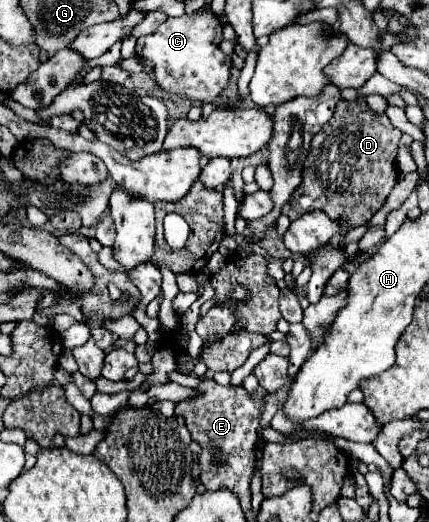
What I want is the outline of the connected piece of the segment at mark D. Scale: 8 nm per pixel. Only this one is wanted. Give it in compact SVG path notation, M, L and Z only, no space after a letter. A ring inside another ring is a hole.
M364 99L338 101L334 117L314 135L304 161L302 185L298 189L304 197L310 197L310 209L320 209L348 227L370 221L398 179L394 161L400 137L402 131L386 115L370 113ZM374 197L378 197L378 203L374 203Z

